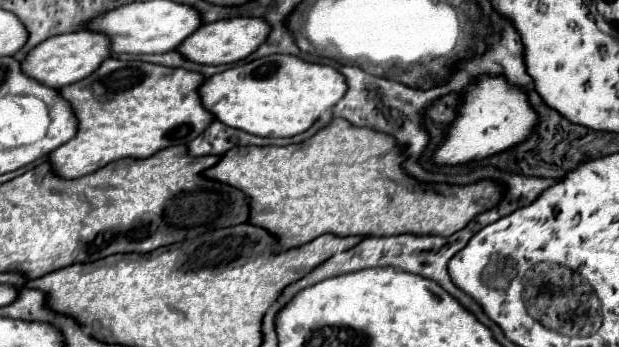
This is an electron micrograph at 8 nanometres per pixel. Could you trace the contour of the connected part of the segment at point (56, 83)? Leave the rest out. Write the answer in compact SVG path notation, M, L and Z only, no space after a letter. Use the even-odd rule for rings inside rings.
M77 30L77 32L65 34L65 36L53 36L49 40L43 40L41 44L37 44L37 48L33 48L25 56L25 60L21 62L21 72L25 76L37 80L43 86L59 90L67 84L83 80L85 76L89 76L91 72L97 70L101 60L111 56L109 42L105 42L105 40L109 40L109 38L93 34L89 30Z

